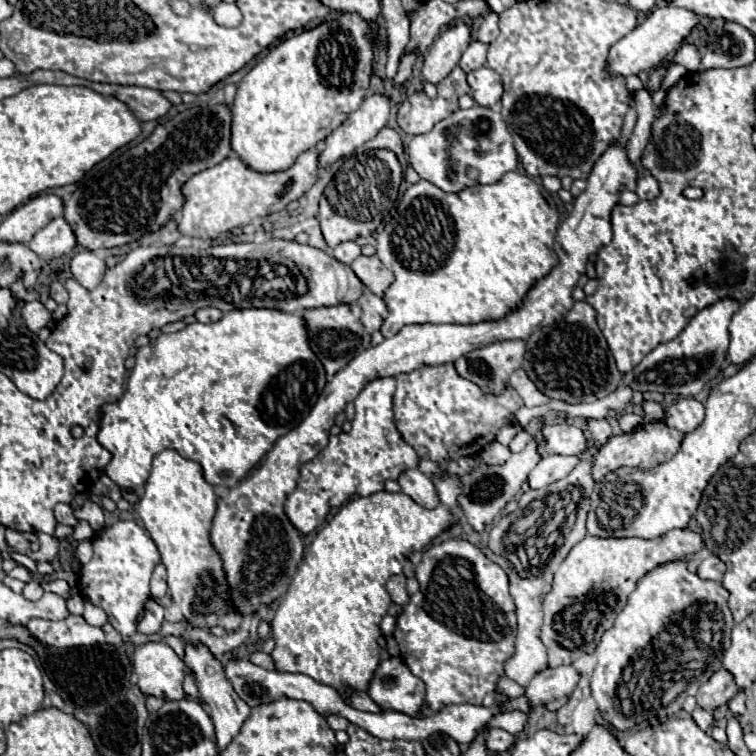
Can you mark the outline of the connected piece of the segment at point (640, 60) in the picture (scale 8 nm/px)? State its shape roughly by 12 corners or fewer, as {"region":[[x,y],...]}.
{"region":[[674,5],[654,9],[610,49],[610,73],[669,63],[700,23]]}

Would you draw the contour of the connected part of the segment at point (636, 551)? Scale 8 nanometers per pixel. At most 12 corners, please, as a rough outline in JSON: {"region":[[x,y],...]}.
{"region":[[586,535],[544,599],[550,667],[594,653],[640,577],[704,549]]}

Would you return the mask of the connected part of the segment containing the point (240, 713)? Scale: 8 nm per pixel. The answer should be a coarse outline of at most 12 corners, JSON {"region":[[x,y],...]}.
{"region":[[184,643],[184,661],[210,707],[218,749],[250,707],[206,645]]}

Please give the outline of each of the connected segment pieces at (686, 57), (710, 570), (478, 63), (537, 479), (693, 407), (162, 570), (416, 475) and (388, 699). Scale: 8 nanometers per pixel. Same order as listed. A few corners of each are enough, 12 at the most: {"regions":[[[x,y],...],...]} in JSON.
{"regions":[[[682,45],[674,55],[688,71],[700,69],[700,53],[694,45]],[[716,555],[698,565],[700,579],[722,581],[726,565]],[[478,39],[460,59],[466,73],[486,65],[488,45]],[[548,455],[528,475],[530,489],[566,477],[578,455]],[[694,397],[668,405],[662,421],[688,433],[702,423],[704,405]],[[154,567],[150,579],[150,593],[160,599],[168,593],[166,567]],[[406,469],[398,485],[424,507],[436,507],[432,481],[418,469]],[[400,657],[378,663],[368,695],[380,709],[416,715],[424,683]]]}

